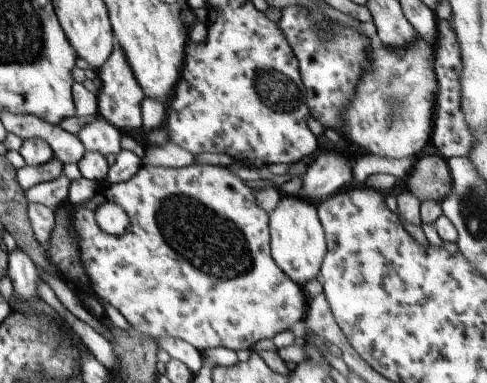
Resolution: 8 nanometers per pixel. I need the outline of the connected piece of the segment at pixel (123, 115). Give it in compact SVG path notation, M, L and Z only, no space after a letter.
M122 47L113 50L106 62L99 68L98 74L101 78L101 87L97 95L98 116L107 120L113 127L116 127L122 134L128 134L131 130L136 130L143 126L143 112L141 102L145 99L143 88L138 86L134 71L126 58Z

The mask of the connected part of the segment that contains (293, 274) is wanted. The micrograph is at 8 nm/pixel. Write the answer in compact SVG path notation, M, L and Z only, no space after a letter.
M298 194L282 195L268 217L272 258L286 276L306 290L318 282L327 251L325 230L319 219L316 202L310 202Z

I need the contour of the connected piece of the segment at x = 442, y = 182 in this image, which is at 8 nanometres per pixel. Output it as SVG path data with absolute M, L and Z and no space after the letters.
M440 155L423 156L408 174L407 190L420 200L441 202L452 190L452 177L447 159Z

